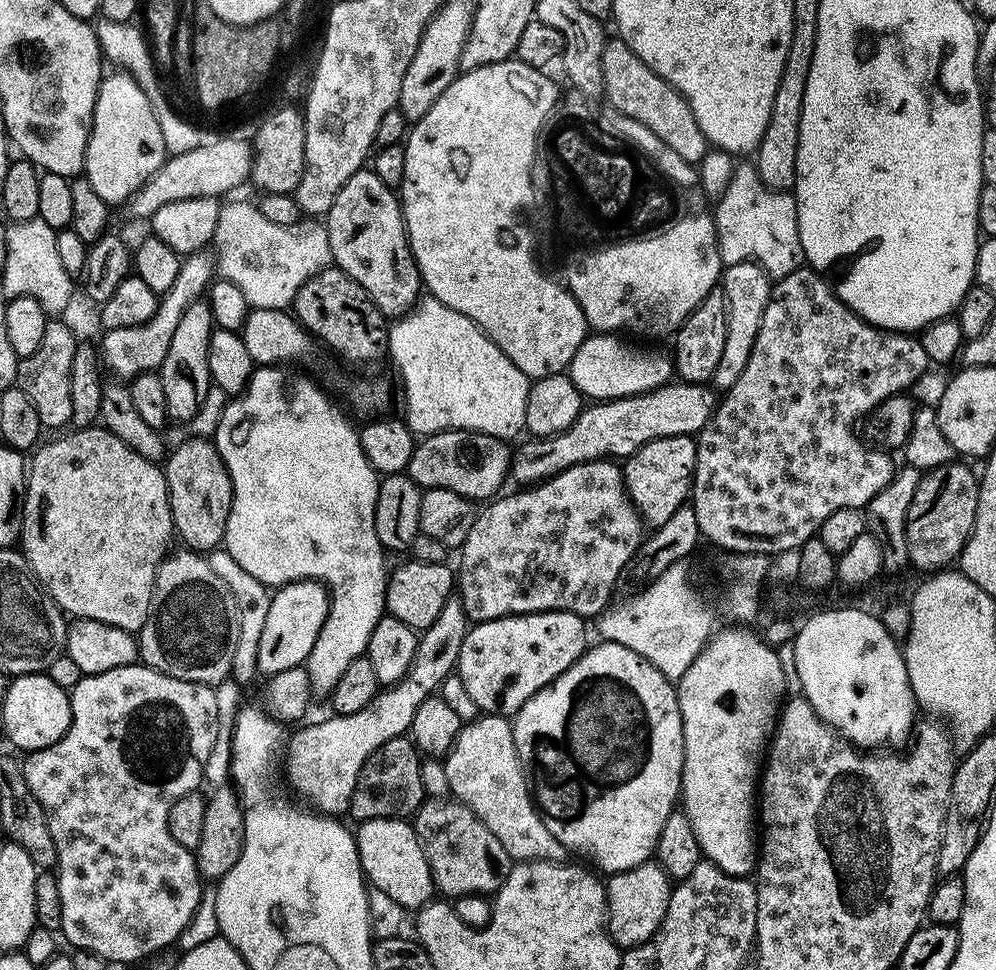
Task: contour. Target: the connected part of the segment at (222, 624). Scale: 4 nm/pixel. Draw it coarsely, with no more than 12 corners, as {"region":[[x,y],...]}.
{"region":[[169,551],[139,659],[220,686],[236,599],[199,551]]}

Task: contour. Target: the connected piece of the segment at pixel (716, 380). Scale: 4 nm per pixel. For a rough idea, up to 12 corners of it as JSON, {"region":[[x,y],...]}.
{"region":[[734,263],[720,282],[728,302],[722,359],[710,382],[738,382],[772,297],[758,264]]}

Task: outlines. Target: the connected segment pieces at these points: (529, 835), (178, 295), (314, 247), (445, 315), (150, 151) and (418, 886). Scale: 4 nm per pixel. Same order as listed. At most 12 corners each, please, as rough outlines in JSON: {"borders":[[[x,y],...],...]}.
{"borders":[[[480,714],[443,757],[451,795],[516,862],[565,859],[512,720]],[[183,257],[178,282],[144,324],[109,328],[102,360],[128,382],[156,372],[190,305],[207,293],[214,260]],[[225,203],[219,275],[249,309],[291,309],[333,263],[323,227],[295,232]],[[425,295],[388,329],[417,437],[525,431],[530,378]],[[127,72],[100,81],[82,176],[110,206],[164,165]],[[407,819],[355,829],[360,869],[407,910],[433,899],[432,871]]]}

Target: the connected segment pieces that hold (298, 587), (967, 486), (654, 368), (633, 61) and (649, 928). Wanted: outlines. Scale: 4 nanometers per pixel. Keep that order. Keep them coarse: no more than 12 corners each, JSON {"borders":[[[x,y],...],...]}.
{"borders":[[[318,580],[281,584],[257,673],[301,667],[328,617]],[[953,462],[914,490],[908,563],[955,565],[976,528],[980,480]],[[613,333],[585,337],[568,367],[598,402],[652,392],[674,364]],[[619,38],[602,54],[603,95],[693,166],[708,139],[684,95]],[[658,862],[607,877],[608,929],[621,949],[660,929],[673,881]]]}

